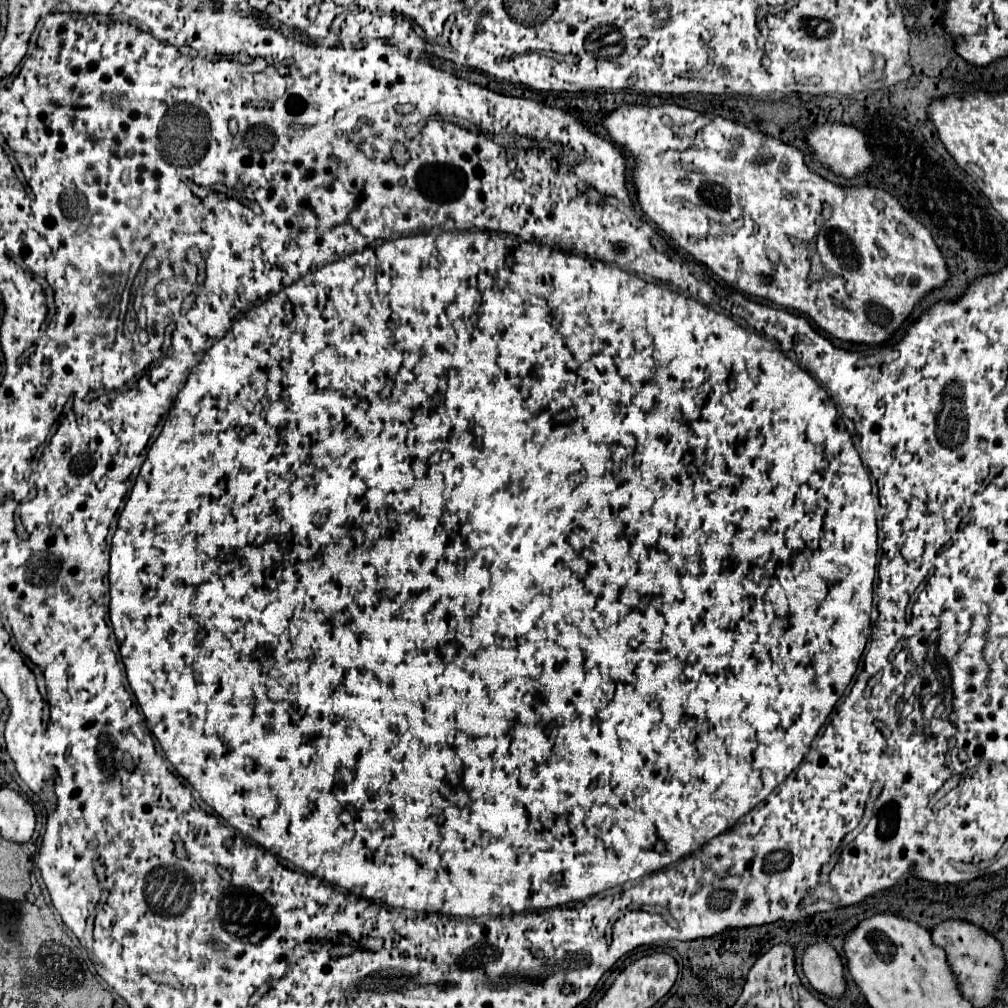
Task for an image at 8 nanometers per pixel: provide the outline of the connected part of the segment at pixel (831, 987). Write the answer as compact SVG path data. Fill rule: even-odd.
M817 942L805 950L803 960L805 976L817 992L829 998L841 998L845 994L847 982L843 974L843 962L833 946L827 942Z

